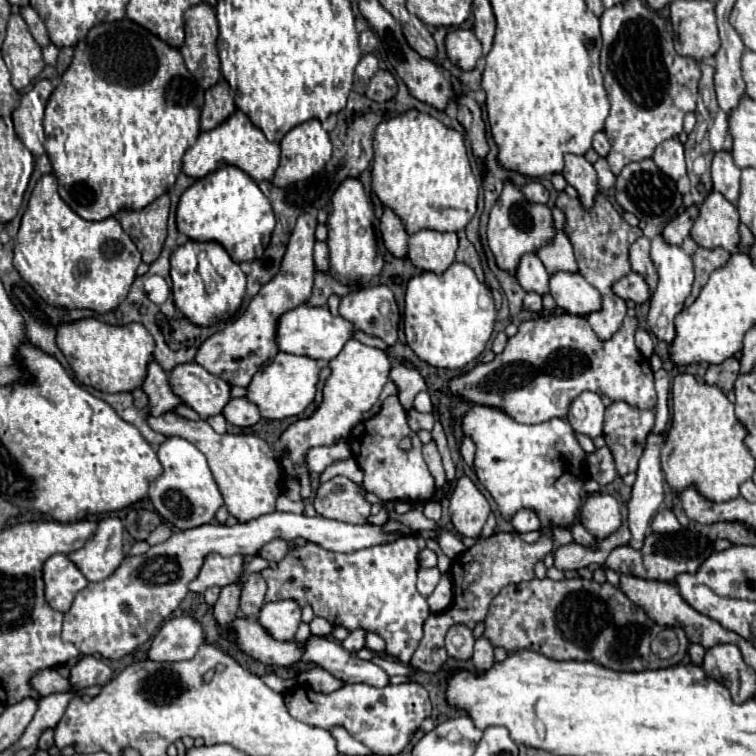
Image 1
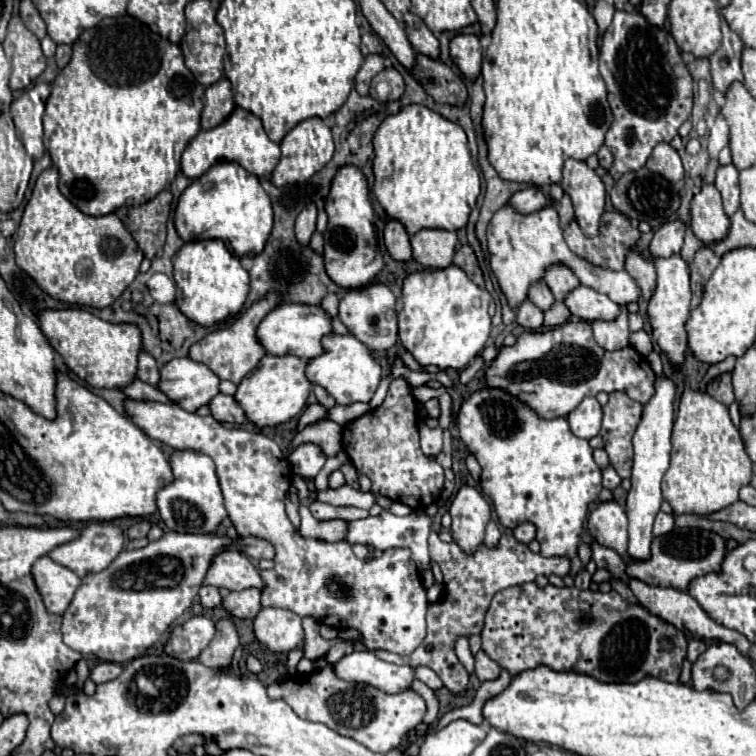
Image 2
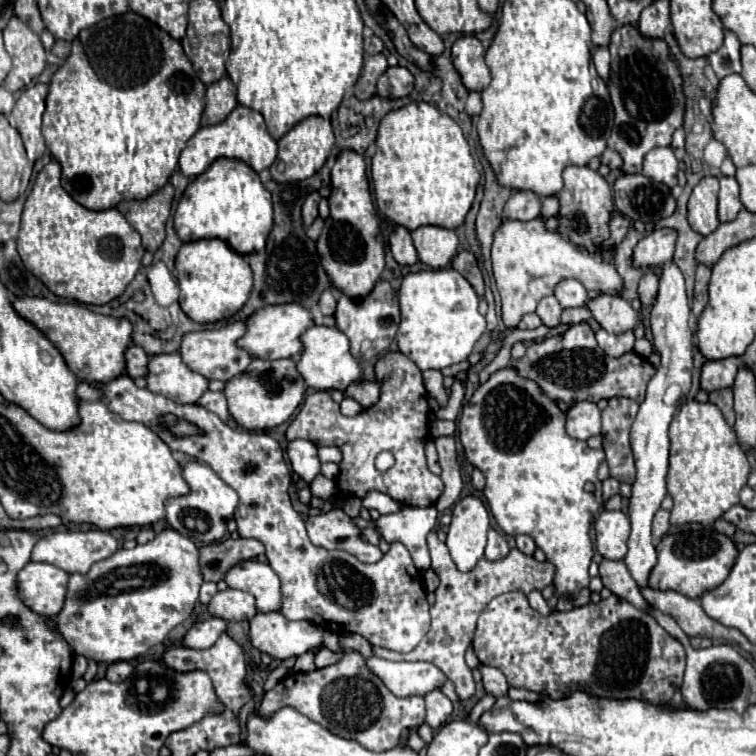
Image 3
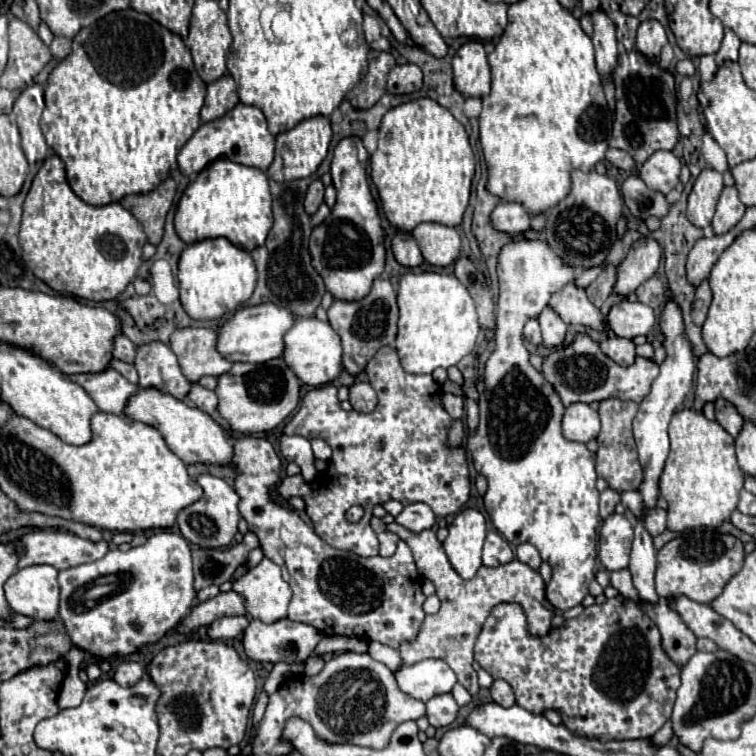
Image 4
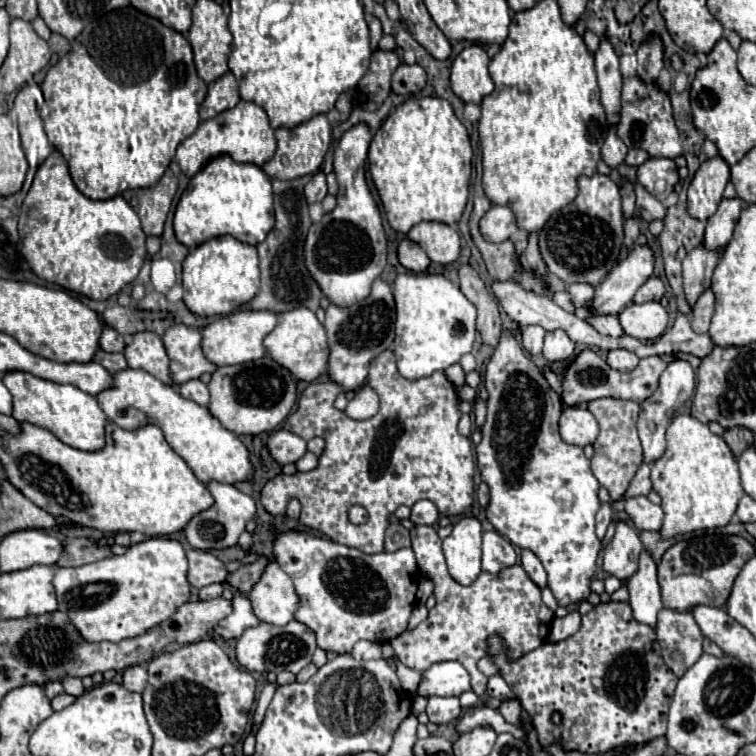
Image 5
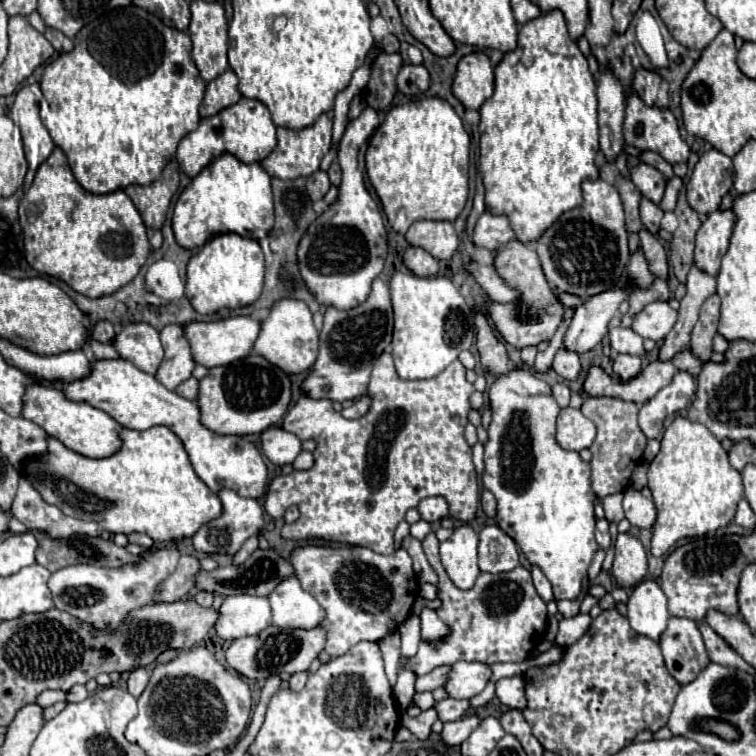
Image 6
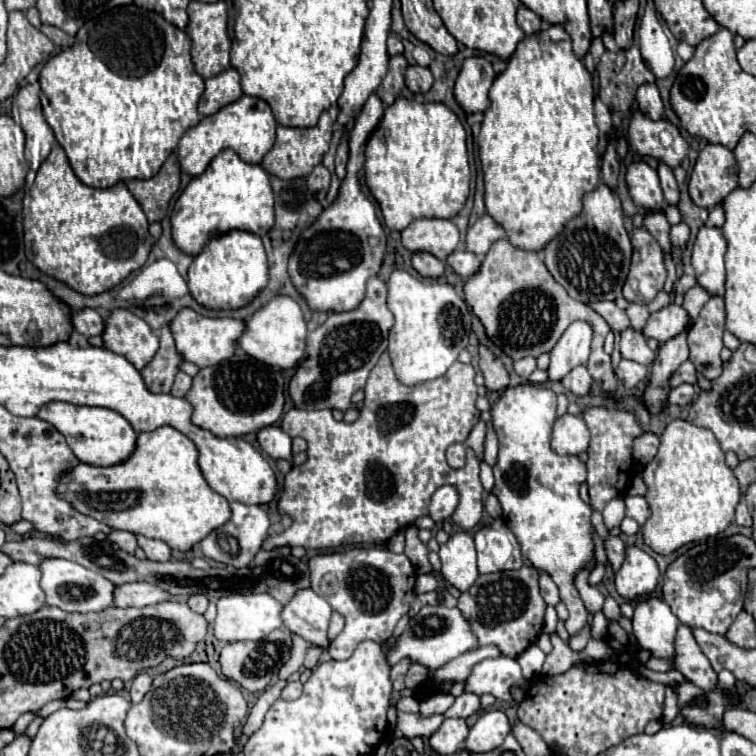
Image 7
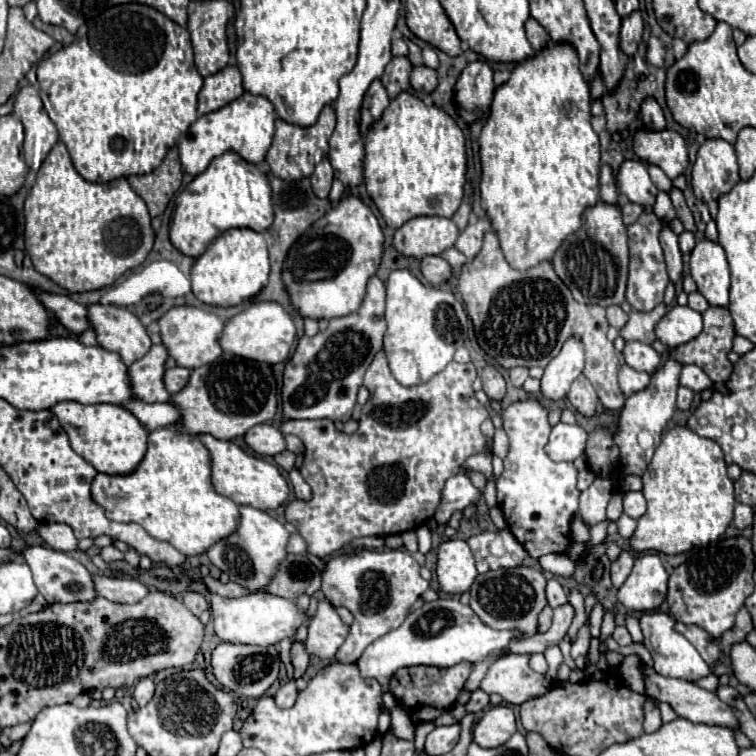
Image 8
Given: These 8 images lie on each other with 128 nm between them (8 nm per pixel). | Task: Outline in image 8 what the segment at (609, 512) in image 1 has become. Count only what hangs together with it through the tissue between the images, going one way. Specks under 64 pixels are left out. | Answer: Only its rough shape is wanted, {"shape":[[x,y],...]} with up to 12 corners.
{"shape":[[656,554],[636,558],[618,590],[628,610],[652,612],[668,594]]}

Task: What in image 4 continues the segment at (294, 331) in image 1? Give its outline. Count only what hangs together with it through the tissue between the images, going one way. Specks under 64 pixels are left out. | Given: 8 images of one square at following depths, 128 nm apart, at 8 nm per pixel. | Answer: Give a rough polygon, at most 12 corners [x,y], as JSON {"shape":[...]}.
{"shape":[[240,308],[218,328],[228,362],[282,356],[290,310]]}

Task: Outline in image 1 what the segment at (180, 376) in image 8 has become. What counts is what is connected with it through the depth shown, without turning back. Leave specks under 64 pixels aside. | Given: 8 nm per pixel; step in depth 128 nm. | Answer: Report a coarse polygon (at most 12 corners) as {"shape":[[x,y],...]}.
{"shape":[[230,398],[222,416],[240,428],[260,420],[258,408],[246,398]]}

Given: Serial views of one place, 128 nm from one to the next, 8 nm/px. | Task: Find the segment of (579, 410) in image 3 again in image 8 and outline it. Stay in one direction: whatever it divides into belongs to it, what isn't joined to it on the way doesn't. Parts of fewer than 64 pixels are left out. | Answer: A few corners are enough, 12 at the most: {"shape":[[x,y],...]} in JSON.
{"shape":[[556,424],[546,444],[554,462],[584,454],[588,434],[578,424]]}

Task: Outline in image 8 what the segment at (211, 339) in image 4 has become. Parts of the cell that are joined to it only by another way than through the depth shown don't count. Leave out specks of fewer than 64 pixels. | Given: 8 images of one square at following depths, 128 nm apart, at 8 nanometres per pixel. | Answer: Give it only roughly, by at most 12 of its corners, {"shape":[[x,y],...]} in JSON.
{"shape":[[162,344],[128,366],[132,396],[166,402]]}

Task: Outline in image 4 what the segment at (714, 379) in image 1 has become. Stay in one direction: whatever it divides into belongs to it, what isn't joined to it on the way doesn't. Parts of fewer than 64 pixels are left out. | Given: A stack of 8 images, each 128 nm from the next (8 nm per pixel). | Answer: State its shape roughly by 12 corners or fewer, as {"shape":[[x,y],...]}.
{"shape":[[716,400],[716,422],[732,438],[742,432],[742,416],[726,400]]}

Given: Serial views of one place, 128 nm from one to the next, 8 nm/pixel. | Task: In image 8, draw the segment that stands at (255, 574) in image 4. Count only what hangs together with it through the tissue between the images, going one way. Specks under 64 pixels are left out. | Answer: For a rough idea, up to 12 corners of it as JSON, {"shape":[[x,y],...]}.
{"shape":[[330,602],[310,622],[306,650],[334,660],[348,636]]}

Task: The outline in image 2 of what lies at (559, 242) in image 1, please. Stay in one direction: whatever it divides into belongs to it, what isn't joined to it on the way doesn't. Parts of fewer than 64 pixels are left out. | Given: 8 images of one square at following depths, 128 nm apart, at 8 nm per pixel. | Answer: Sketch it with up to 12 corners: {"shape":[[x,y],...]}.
{"shape":[[566,266],[548,268],[544,280],[558,302],[580,286]]}

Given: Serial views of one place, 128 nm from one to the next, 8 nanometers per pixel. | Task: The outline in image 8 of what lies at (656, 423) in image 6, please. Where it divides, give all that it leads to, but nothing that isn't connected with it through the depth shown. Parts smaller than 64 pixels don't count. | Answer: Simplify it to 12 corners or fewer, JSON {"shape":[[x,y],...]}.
{"shape":[[678,388],[678,408],[688,410],[692,406],[694,392],[690,388]]}

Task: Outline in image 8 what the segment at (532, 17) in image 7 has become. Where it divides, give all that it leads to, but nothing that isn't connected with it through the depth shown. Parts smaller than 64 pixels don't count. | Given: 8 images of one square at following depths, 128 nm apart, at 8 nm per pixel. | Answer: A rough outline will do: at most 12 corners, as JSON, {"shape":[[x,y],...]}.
{"shape":[[534,18],[526,22],[526,34],[534,50],[550,42],[546,30]]}

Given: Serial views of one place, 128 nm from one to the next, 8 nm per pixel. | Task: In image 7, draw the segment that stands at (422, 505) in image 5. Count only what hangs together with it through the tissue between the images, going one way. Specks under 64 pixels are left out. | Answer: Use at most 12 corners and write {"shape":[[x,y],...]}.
{"shape":[[440,486],[430,502],[434,522],[448,520],[458,506],[458,488]]}

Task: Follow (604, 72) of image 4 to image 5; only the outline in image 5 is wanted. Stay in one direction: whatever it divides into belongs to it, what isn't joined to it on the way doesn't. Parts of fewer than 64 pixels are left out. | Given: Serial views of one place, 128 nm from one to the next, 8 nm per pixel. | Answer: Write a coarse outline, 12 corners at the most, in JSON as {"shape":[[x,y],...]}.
{"shape":[[606,38],[596,52],[600,102],[606,122],[618,124],[622,76]]}

